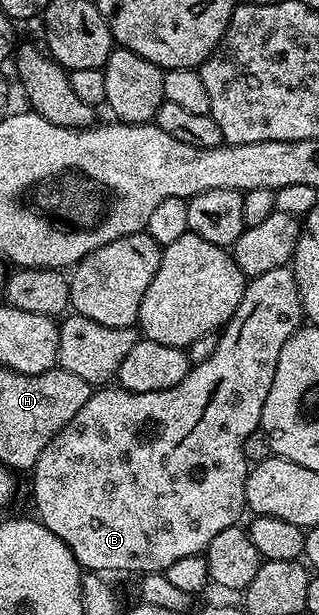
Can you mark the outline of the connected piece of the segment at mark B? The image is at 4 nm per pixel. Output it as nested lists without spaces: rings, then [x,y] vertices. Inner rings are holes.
[[[291,268],[275,269],[266,271],[262,275],[251,278],[245,284],[242,303],[238,303],[238,311],[229,319],[224,326],[218,339],[218,347],[214,347],[214,355],[206,359],[206,363],[191,366],[188,374],[174,387],[166,391],[146,391],[145,393],[131,393],[119,387],[100,387],[86,399],[82,406],[82,411],[62,427],[46,443],[42,455],[38,455],[36,468],[31,470],[32,477],[32,497],[36,500],[35,516],[74,555],[74,559],[79,563],[81,570],[95,571],[101,575],[113,575],[112,573],[136,573],[143,575],[146,573],[162,573],[167,571],[170,563],[175,563],[177,559],[186,559],[186,555],[195,553],[203,554],[207,550],[210,539],[218,535],[218,531],[226,531],[226,527],[237,524],[241,519],[240,512],[245,512],[244,488],[248,478],[249,463],[244,458],[242,443],[246,435],[257,432],[260,429],[262,419],[262,407],[266,403],[266,395],[270,391],[270,383],[274,383],[274,371],[276,370],[276,360],[278,355],[282,355],[282,347],[290,335],[294,335],[296,330],[302,325],[302,310],[300,308],[300,292],[296,276],[292,274]]]

